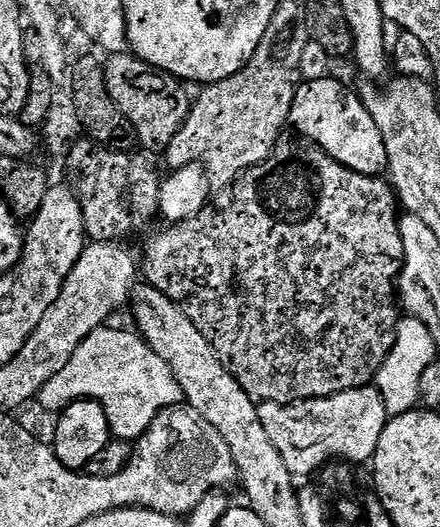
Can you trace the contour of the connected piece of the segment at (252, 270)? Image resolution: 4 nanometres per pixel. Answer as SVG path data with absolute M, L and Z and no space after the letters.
M284 139L276 144L269 159L262 160L234 181L227 208L212 216L200 214L191 220L172 223L164 227L160 236L153 237L147 248L146 283L168 296L206 334L217 358L225 370L237 378L245 394L249 394L251 400L265 404L296 404L299 400L316 400L350 388L368 387L395 345L401 319L397 307L397 277L403 266L403 240L399 236L399 220L395 216L397 197L394 188L386 179L349 170L318 144L294 139Z

